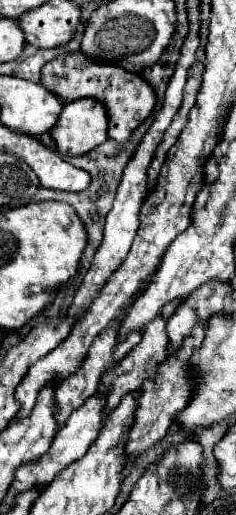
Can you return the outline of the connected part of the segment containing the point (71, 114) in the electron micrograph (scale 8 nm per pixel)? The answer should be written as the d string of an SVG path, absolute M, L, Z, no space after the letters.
M95 99L67 103L49 131L59 153L85 155L107 139L107 111Z

